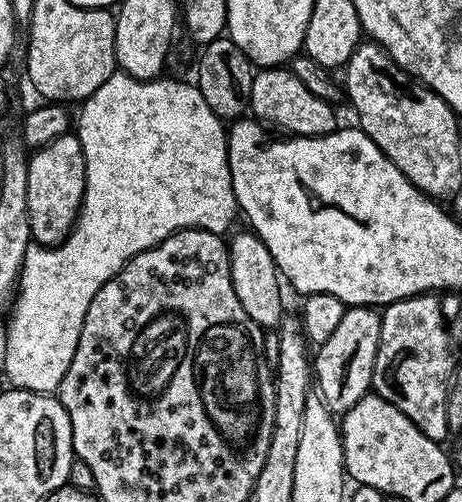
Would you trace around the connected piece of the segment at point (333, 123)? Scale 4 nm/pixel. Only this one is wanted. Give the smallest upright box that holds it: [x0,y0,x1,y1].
[249,68,340,138]

